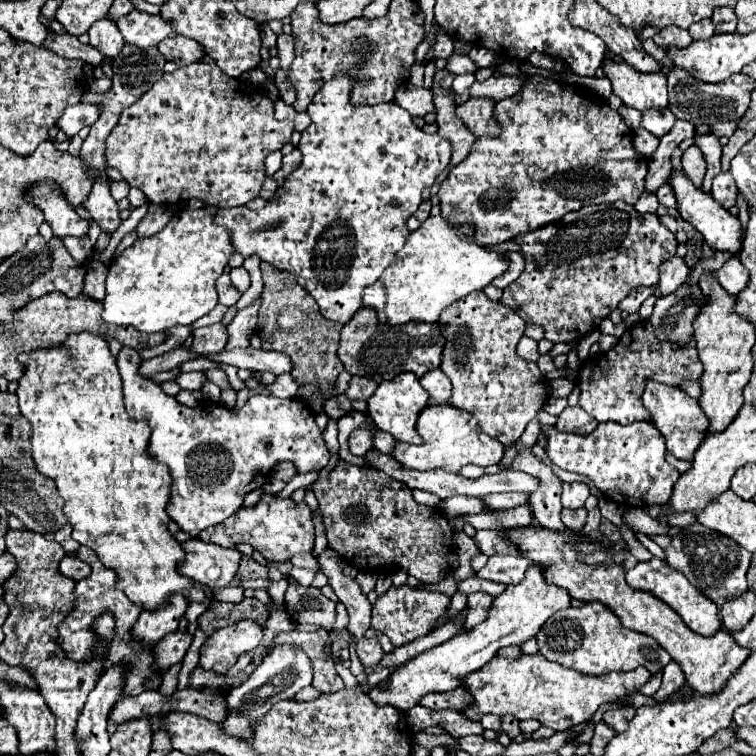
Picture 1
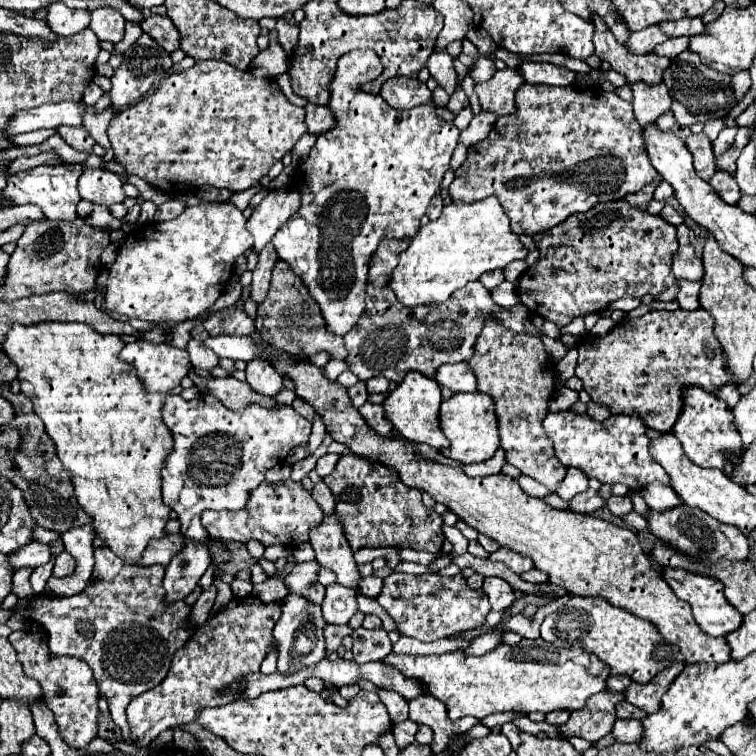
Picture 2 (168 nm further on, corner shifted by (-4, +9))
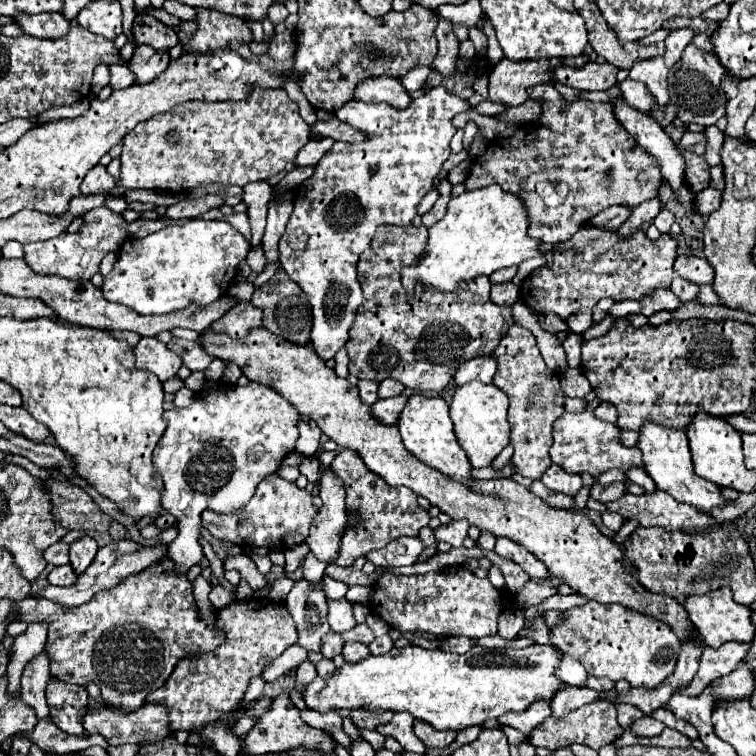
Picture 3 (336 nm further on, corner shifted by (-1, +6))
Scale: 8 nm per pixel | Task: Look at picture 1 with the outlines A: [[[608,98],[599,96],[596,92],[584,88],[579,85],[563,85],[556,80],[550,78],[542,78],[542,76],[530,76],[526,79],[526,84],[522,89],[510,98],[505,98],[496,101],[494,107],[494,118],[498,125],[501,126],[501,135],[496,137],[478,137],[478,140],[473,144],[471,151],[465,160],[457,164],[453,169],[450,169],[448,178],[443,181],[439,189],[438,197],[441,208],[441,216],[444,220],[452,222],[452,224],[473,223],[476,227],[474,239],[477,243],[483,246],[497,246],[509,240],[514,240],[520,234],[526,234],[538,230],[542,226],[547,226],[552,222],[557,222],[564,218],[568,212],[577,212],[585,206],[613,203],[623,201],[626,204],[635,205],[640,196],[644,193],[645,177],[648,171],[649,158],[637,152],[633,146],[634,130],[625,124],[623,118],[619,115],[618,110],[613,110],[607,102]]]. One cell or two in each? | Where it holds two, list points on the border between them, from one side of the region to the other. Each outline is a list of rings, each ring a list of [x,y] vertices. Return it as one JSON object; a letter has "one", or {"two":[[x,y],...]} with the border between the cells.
{"A":"one"}

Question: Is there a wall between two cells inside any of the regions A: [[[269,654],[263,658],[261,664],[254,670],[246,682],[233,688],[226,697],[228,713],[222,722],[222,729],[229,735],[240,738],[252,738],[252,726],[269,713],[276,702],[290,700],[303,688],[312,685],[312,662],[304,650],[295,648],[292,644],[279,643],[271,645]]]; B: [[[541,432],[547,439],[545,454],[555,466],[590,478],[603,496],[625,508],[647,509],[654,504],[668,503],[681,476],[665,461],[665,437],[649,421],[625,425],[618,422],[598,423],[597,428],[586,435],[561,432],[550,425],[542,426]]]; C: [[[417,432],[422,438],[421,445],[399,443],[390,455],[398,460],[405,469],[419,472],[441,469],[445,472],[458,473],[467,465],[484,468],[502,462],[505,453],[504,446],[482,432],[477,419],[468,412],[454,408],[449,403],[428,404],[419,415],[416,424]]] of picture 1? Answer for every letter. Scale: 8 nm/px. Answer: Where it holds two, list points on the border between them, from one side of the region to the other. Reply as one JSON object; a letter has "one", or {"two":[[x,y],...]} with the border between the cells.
{"A":"one","B":"one","C":"one"}

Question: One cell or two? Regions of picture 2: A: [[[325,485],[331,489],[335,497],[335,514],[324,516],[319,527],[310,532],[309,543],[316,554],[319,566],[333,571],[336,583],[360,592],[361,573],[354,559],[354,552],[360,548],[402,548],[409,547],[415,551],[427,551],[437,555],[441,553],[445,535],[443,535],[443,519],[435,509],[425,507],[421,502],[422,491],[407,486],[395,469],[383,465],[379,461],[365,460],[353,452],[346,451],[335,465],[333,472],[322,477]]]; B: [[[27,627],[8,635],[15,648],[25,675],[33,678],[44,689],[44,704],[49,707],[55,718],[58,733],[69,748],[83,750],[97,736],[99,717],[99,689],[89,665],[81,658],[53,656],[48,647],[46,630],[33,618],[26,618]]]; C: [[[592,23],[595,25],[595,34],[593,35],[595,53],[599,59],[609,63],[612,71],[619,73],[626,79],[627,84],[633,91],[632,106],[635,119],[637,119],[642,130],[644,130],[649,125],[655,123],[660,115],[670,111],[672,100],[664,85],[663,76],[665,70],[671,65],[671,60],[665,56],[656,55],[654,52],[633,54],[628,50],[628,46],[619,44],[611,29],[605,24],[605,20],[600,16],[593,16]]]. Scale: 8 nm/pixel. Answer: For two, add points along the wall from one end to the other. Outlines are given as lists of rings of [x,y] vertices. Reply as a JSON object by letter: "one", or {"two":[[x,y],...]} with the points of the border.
{"A":{"two":[[335,514],[348,545],[354,551]]},"B":"one","C":{"two":[[663,83],[647,84],[637,81],[629,85]]}}

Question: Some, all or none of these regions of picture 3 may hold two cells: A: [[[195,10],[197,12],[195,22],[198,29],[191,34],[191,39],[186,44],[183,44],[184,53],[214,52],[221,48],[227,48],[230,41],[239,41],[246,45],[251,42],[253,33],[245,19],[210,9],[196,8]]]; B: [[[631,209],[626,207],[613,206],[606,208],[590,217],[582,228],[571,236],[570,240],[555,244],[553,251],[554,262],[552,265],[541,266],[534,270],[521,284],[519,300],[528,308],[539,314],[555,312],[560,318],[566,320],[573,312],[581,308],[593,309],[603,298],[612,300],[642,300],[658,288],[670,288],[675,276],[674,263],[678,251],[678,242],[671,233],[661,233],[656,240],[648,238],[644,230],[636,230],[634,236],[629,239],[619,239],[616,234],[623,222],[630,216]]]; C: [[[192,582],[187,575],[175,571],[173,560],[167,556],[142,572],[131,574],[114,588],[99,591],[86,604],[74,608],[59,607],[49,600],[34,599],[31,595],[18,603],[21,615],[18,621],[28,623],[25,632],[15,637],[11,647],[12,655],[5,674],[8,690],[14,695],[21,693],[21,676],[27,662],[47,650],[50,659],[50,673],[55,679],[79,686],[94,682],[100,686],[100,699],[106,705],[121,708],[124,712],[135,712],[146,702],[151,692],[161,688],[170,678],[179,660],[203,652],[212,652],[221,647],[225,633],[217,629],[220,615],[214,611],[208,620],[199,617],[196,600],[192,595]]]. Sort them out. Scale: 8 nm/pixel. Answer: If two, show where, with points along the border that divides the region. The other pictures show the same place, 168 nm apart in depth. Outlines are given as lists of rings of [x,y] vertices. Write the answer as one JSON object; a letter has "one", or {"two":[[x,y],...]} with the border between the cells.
{"A":"one","B":{"two":[[585,224],[597,227],[600,230],[615,231]]},"C":{"two":[[28,624],[41,621],[48,625],[44,644],[45,648]]}}

